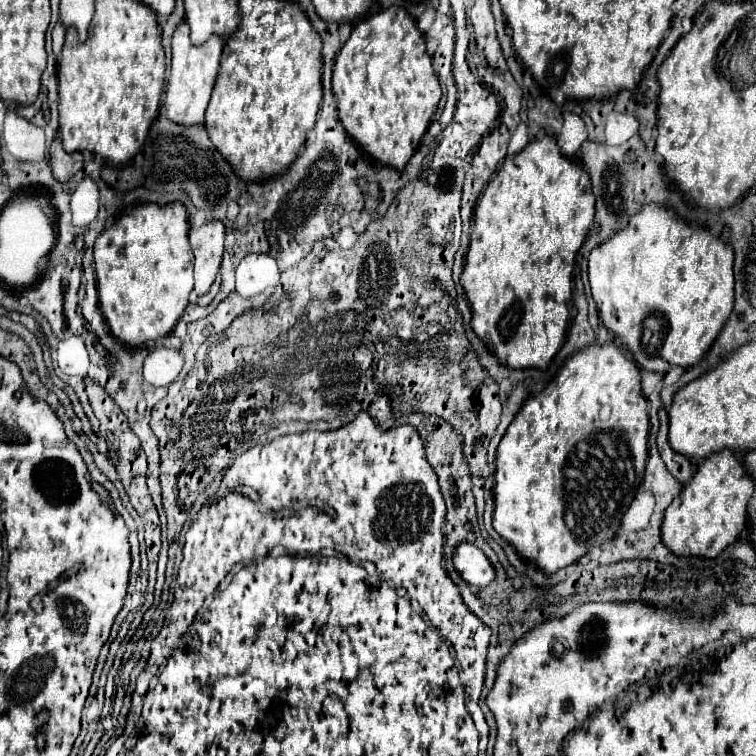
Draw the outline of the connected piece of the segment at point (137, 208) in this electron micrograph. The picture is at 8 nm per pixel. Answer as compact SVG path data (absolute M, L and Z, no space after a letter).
M181 202L173 204L135 204L127 214L113 222L95 242L95 272L99 290L99 308L111 328L111 334L139 348L149 340L159 340L167 336L189 304L189 294L193 290L193 252L189 250L189 222L187 210Z

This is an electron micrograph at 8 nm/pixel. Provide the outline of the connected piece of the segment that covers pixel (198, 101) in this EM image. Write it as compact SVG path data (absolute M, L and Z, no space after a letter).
M179 22L175 34L173 34L173 56L171 56L171 76L167 82L167 92L165 92L165 114L169 120L177 124L203 124L205 110L209 104L209 96L213 90L213 82L219 70L219 56L223 50L225 38L219 34L209 38L205 44L195 46L191 44L189 38L189 26L187 22Z

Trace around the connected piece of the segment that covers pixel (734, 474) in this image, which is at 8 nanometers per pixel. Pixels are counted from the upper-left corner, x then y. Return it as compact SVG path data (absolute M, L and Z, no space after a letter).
M725 448L713 452L699 464L697 472L693 474L693 480L683 486L679 498L673 500L665 510L661 526L665 546L679 556L717 556L721 550L733 544L739 532L745 528L747 504L753 490L755 484L749 474L745 474L745 468L735 458L733 450Z

